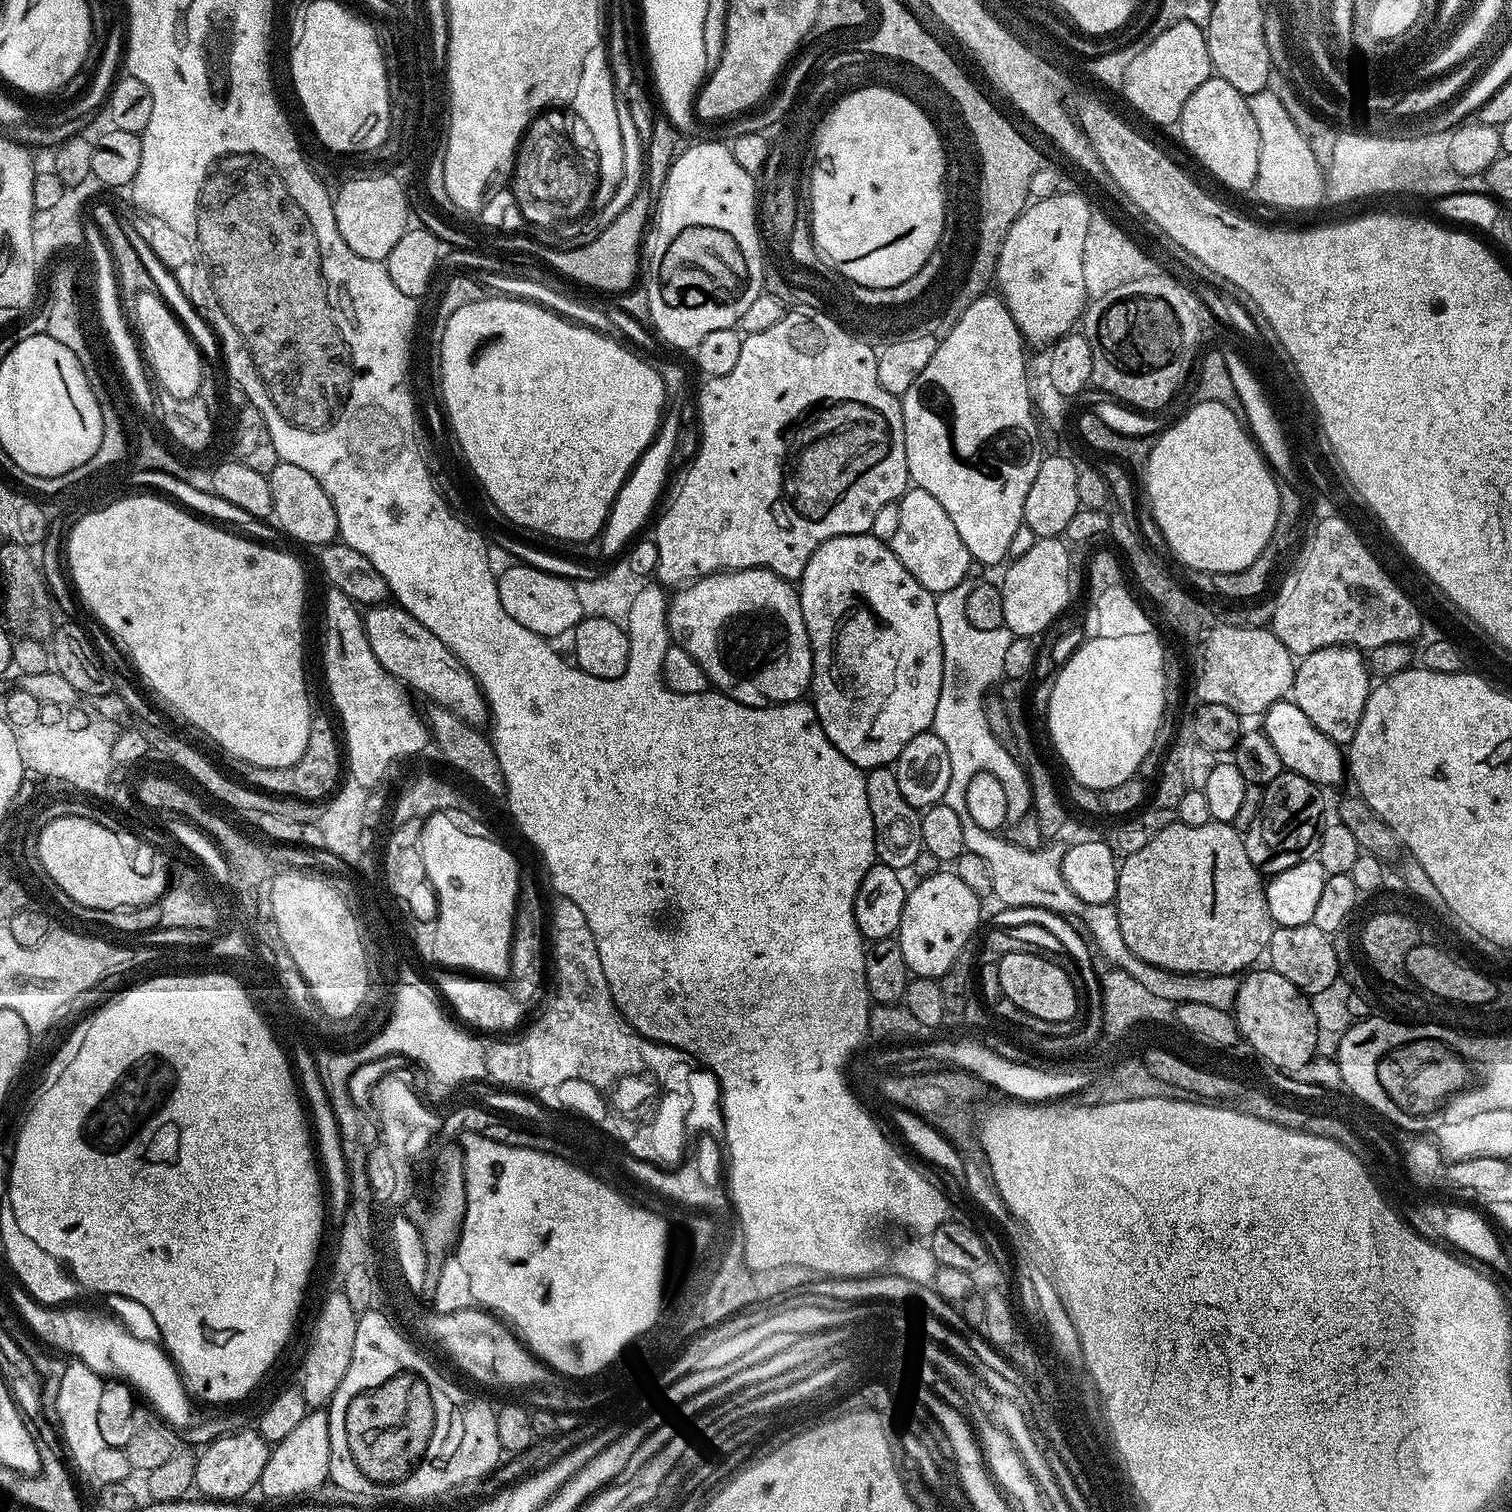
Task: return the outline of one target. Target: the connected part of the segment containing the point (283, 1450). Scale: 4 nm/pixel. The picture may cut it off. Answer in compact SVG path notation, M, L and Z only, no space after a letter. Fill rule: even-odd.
M309 1410L269 1451L268 1461L260 1475L258 1492L269 1496L272 1500L291 1501L293 1498L304 1498L307 1492L320 1488L328 1480L330 1466L330 1430L328 1429L328 1413L324 1410Z

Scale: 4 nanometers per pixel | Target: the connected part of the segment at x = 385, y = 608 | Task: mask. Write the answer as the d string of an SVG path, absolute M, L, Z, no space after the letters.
M395 602L373 604L363 613L367 642L379 664L409 689L424 694L435 705L446 708L477 729L490 720L488 701L480 685L456 655L436 634L430 634L418 618Z

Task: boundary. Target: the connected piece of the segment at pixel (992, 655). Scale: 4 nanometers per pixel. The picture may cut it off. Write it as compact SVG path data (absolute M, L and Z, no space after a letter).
M965 582L954 586L954 590L946 590L936 596L944 669L942 694L938 694L938 710L934 710L931 727L931 731L942 738L946 754L950 754L950 782L946 785L942 803L950 806L950 810L954 810L962 822L964 851L978 854L978 858L983 858L986 866L990 866L992 896L1000 899L1001 905L1009 908L1040 907L1062 917L1080 919L1085 924L1085 933L1090 937L1095 951L1100 951L1109 960L1109 965L1123 971L1129 981L1140 983L1157 1002L1173 1000L1172 1004L1176 1006L1198 1002L1231 1009L1240 989L1240 980L1236 976L1194 976L1191 972L1171 972L1147 964L1135 956L1122 939L1122 926L1118 926L1115 903L1087 904L1078 898L1078 894L1074 894L1074 890L1070 890L1070 886L1066 886L1066 878L1062 878L1063 843L1048 842L1036 849L1023 849L1022 846L1012 844L1007 835L982 830L982 826L970 818L970 810L966 807L966 786L970 786L970 778L979 772L989 772L1000 780L1007 781L1018 763L1017 757L1008 752L1007 746L991 733L984 709L984 700L1004 676L1006 650L1014 637L1009 628L978 630L970 624L966 616L966 600L972 587L971 583Z

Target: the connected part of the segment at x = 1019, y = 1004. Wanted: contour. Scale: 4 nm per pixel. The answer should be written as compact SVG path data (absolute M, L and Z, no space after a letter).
M1010 953L996 964L1002 990L1010 998L1013 1009L1030 1014L1034 1018L1050 1022L1066 1022L1073 1019L1076 1012L1076 988L1067 971L1054 962L1036 957L1030 953Z

